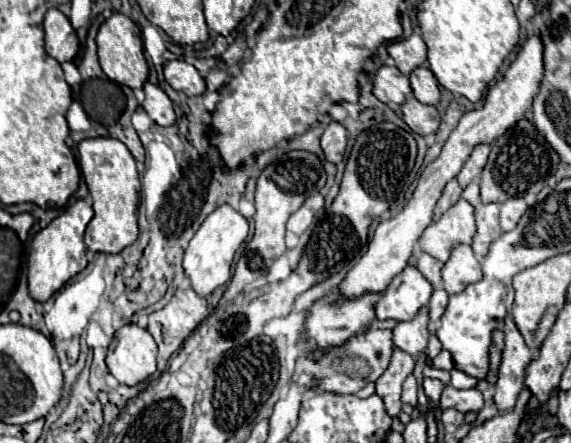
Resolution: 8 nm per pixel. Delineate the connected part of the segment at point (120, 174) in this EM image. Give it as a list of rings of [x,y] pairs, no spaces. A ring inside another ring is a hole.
[[[87,138],[79,144],[79,164],[93,198],[95,216],[85,230],[85,244],[91,252],[119,254],[137,240],[137,206],[139,206],[139,172],[127,146],[115,138]]]

